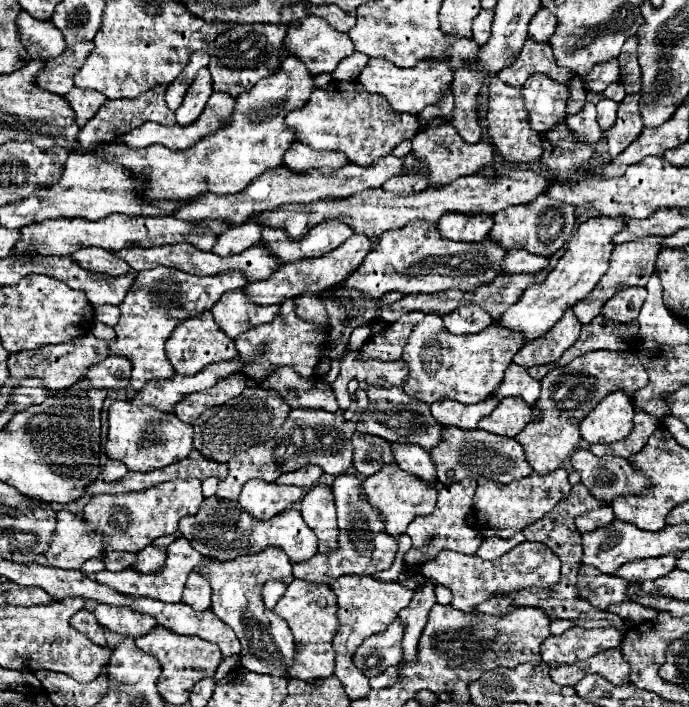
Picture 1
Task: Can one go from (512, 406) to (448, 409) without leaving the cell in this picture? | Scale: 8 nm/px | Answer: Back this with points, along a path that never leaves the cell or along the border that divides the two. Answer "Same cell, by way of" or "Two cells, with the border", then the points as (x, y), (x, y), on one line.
Two cells, with the border (478, 429), (478, 424), (480, 423), (480, 420), (492, 414), (494, 408), (496, 408), (496, 406), (500, 403), (500, 399)

